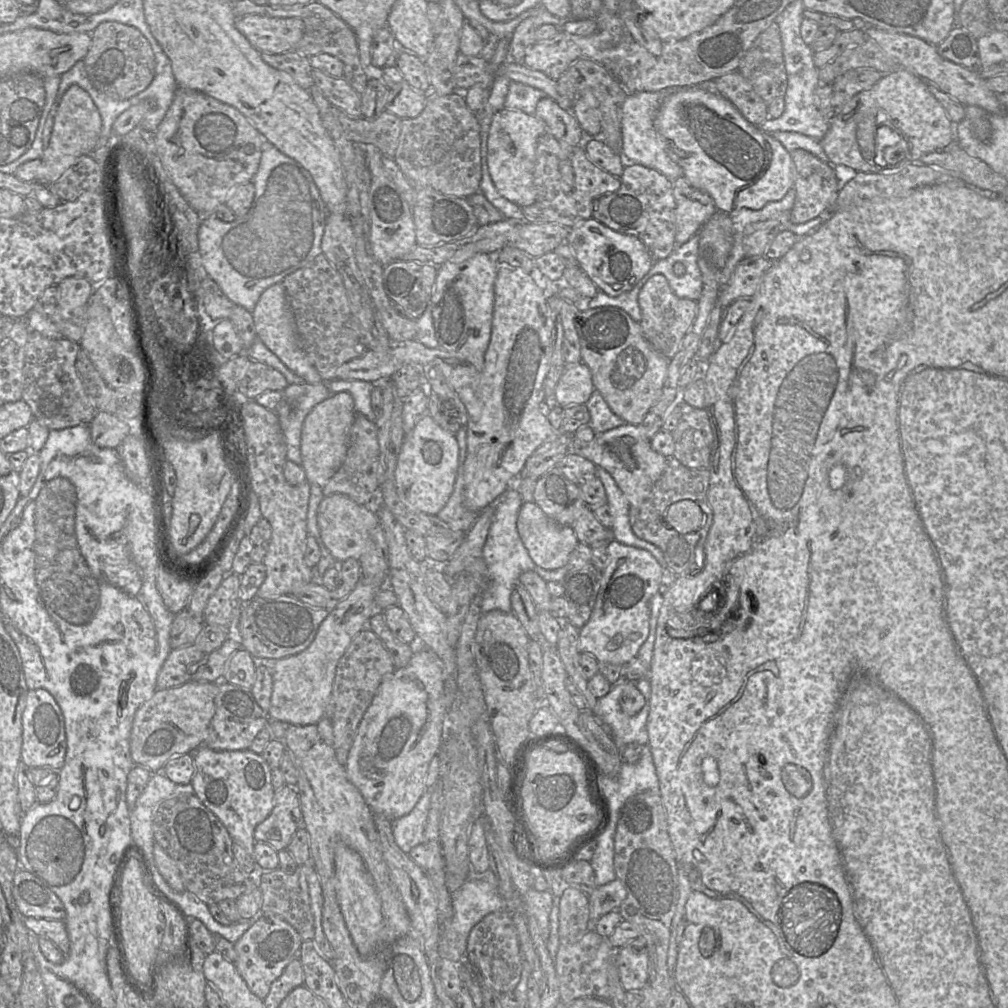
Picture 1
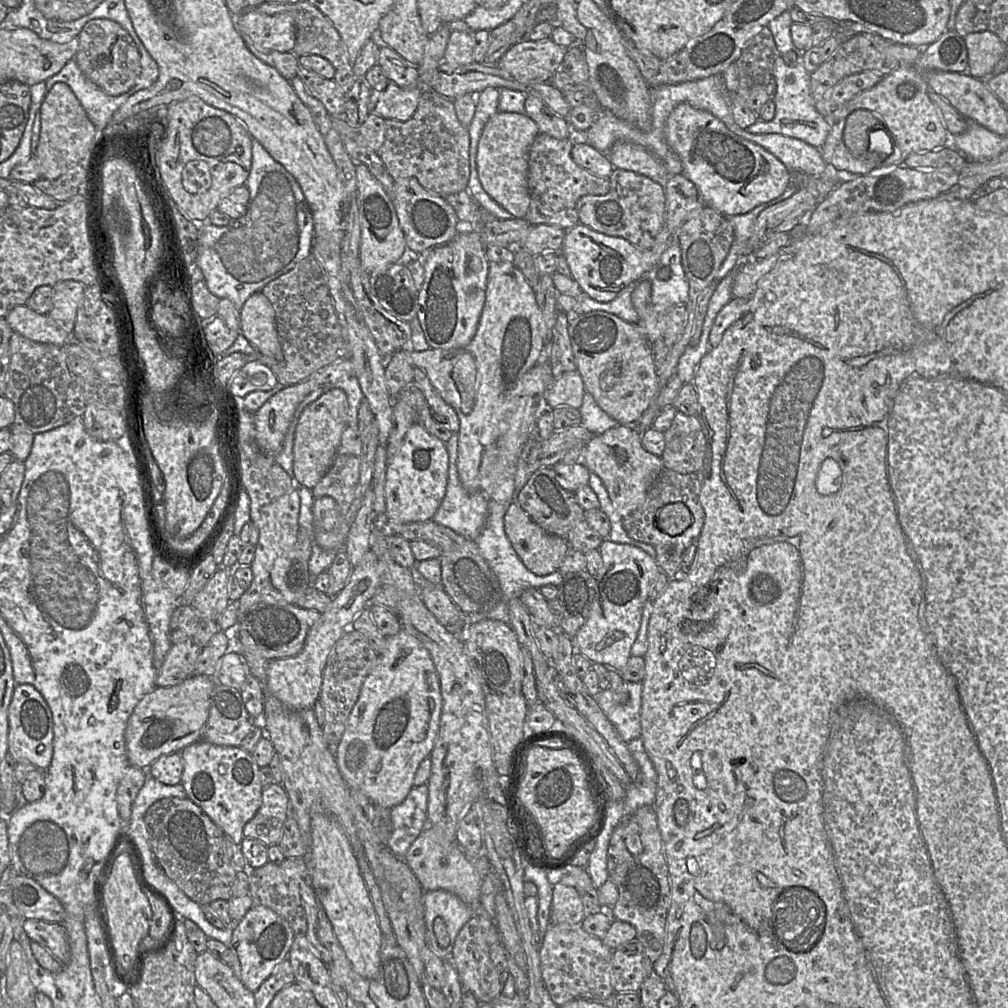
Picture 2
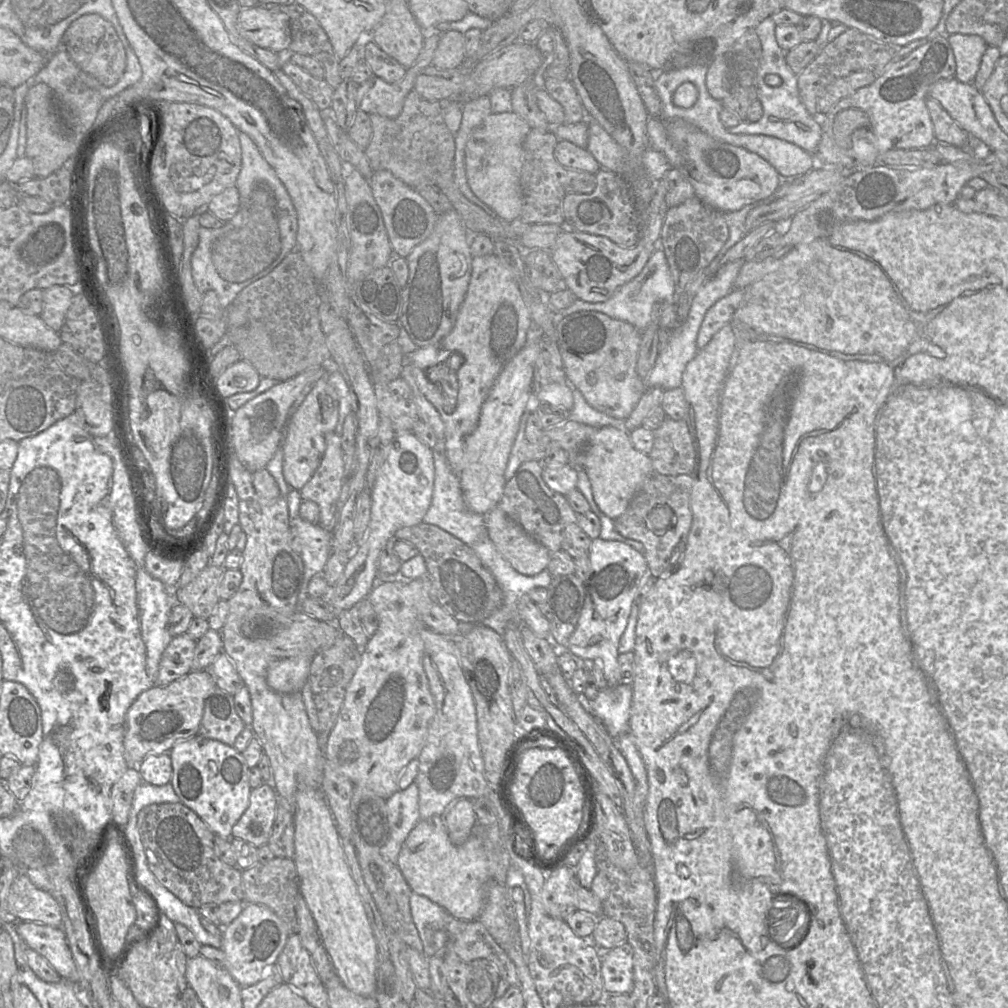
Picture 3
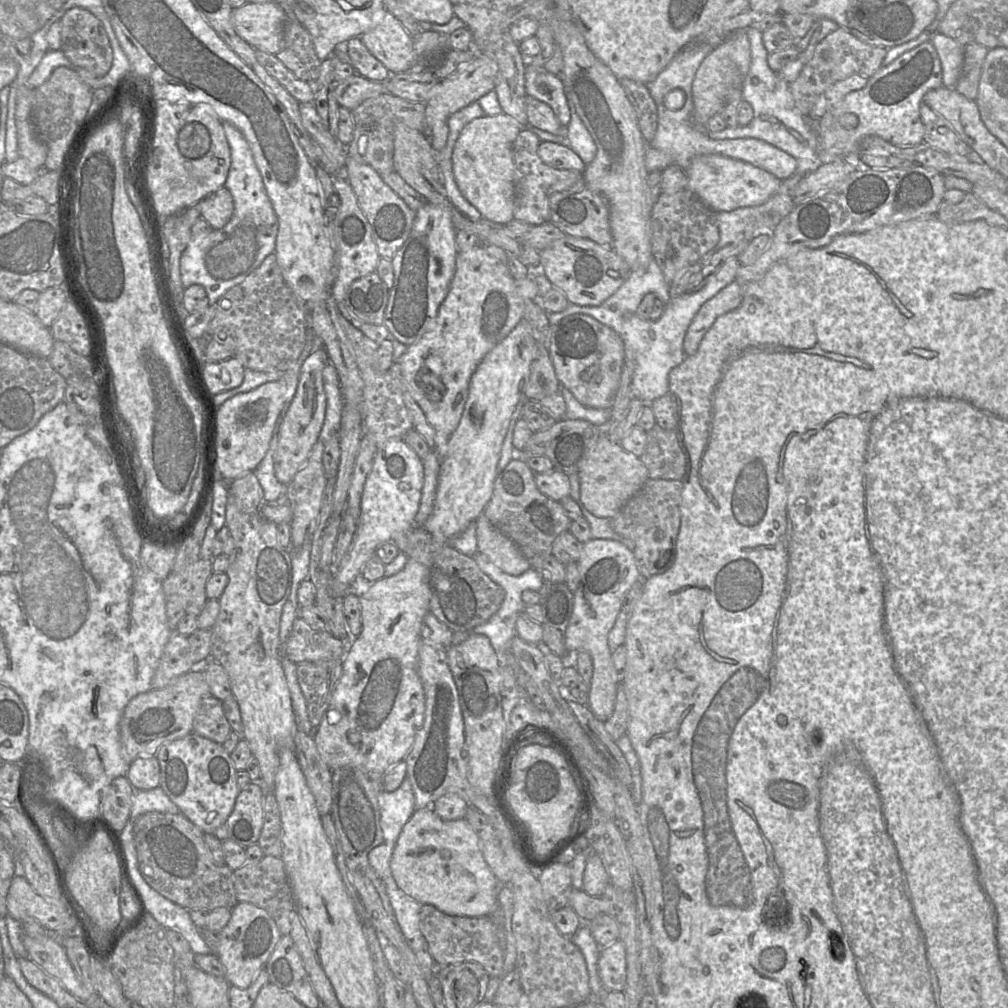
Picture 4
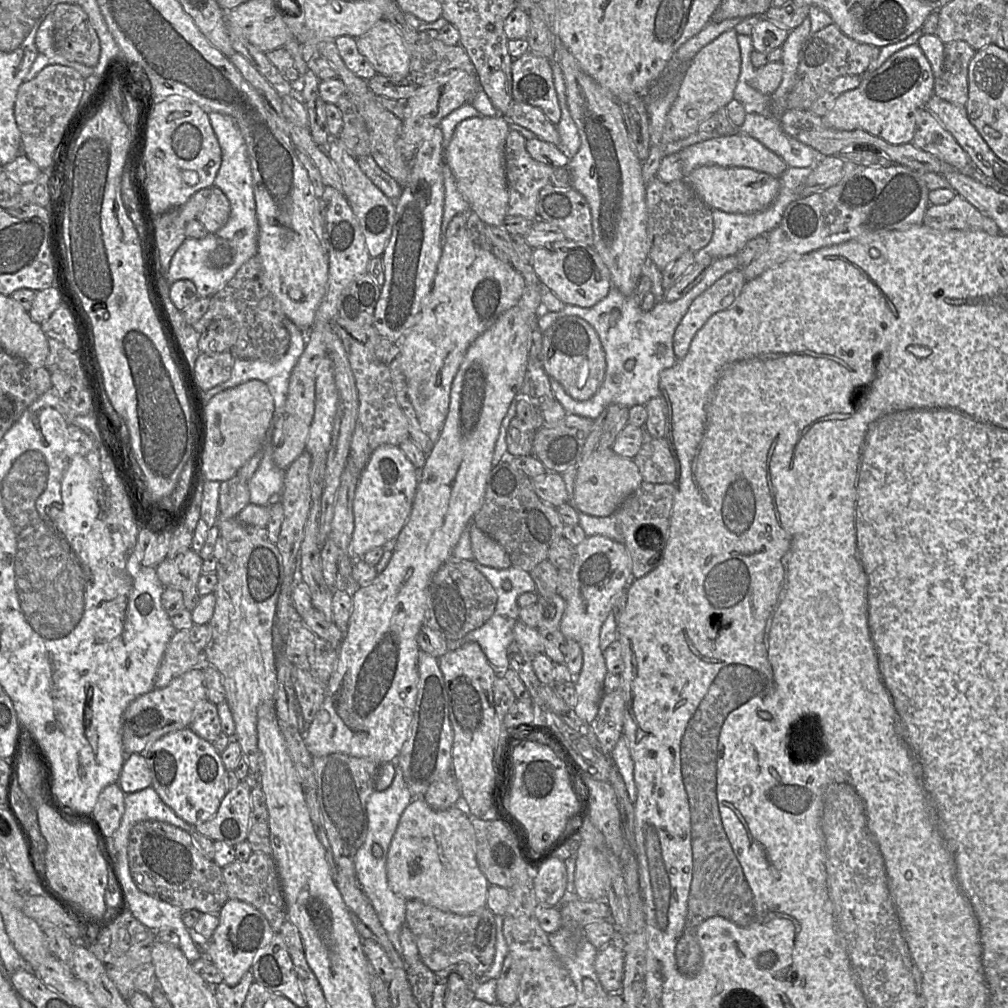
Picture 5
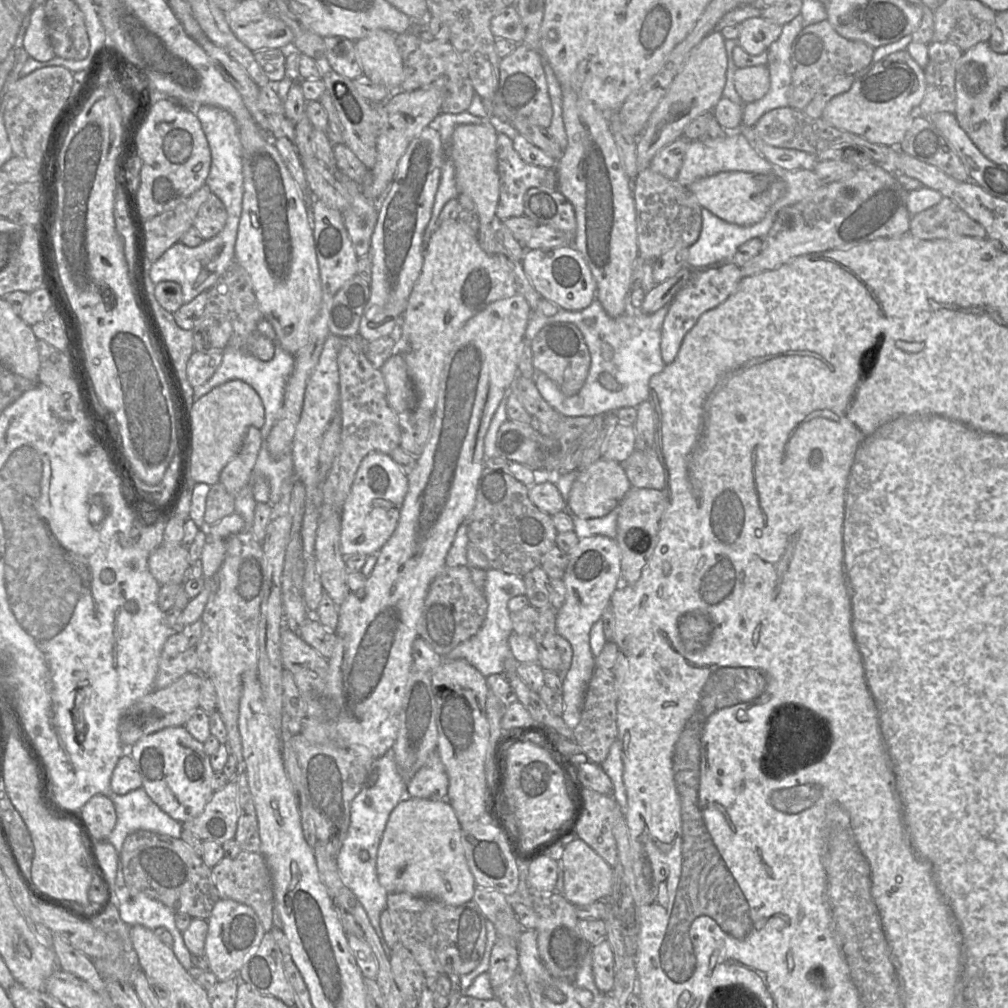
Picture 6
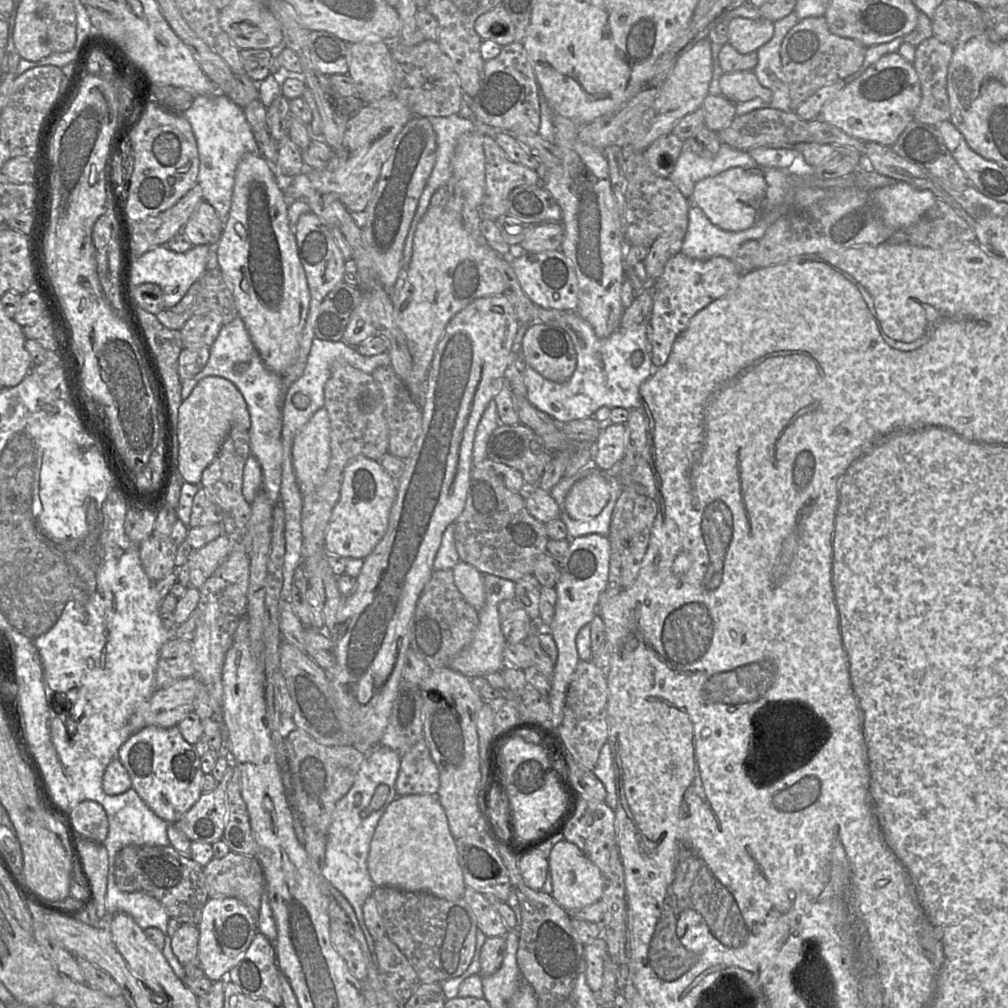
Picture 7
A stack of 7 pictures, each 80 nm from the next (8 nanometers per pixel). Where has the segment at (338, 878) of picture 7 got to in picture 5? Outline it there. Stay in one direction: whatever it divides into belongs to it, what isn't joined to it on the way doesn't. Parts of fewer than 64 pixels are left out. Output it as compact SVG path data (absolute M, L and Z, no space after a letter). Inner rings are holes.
M397 766L397 772L391 785L383 791L374 791L367 802L367 814L369 820L368 836L364 844L353 857L358 884L373 906L377 917L393 943L395 950L404 959L419 959L422 962L416 940L406 925L406 903L407 900L397 895L390 888L386 873L386 857L393 835L396 831L399 819L405 808L413 800L401 770ZM399 937L401 937L404 948L401 953Z

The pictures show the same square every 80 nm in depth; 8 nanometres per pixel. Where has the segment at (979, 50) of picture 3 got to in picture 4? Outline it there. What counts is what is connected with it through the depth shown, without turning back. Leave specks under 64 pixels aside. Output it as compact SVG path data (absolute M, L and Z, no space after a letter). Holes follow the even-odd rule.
M940 33L933 34L930 41L941 62L942 86L954 88L962 72L965 45Z

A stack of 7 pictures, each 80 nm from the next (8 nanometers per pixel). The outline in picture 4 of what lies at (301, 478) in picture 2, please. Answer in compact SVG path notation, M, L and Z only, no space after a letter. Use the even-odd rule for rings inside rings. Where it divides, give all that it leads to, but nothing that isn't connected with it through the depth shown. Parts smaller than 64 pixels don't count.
M318 343L300 366L299 382L294 397L281 419L277 448L274 453L274 471L277 479L287 485L303 466L318 442L326 412L326 394L323 370L329 363L325 350Z

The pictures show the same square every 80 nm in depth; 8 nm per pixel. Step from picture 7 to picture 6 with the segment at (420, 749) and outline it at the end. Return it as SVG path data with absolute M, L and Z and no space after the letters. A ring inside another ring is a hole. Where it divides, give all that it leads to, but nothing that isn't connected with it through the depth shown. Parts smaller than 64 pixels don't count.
M435 752L406 783L406 791L411 798L445 801L448 786L445 767Z

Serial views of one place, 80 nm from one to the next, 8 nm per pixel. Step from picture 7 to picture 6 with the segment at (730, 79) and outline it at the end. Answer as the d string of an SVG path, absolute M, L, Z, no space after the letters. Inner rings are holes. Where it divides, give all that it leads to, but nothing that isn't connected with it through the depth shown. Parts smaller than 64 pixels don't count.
M766 65L738 68L733 75L733 84L745 104L756 101L769 91L769 69Z

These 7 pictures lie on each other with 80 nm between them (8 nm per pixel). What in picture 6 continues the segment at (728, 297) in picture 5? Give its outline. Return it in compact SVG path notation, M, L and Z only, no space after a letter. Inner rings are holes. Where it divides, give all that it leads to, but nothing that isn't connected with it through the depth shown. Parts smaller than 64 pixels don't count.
M732 261L693 269L690 278L668 305L668 312L661 331L661 357L670 364L676 358L685 335L693 328L700 316L727 300L743 279L741 267Z

